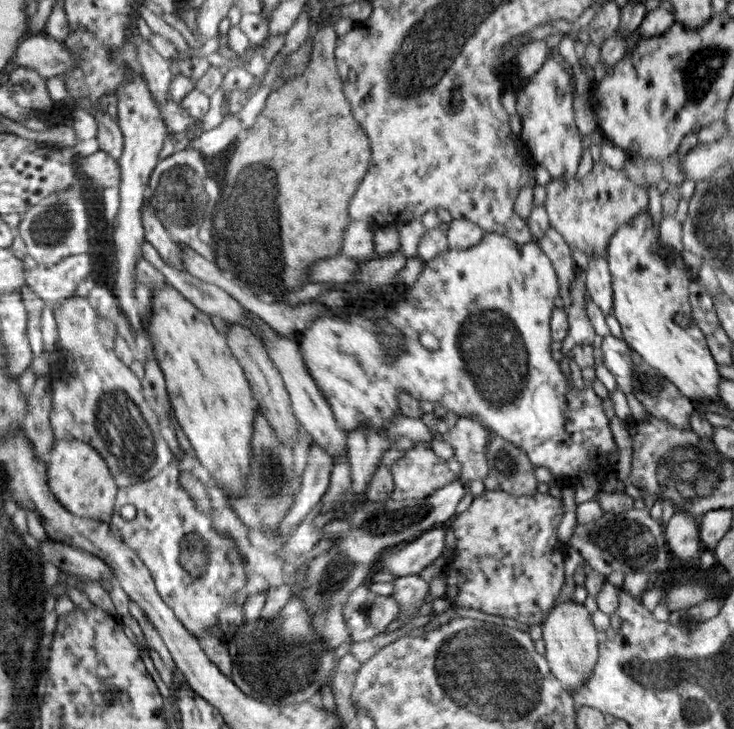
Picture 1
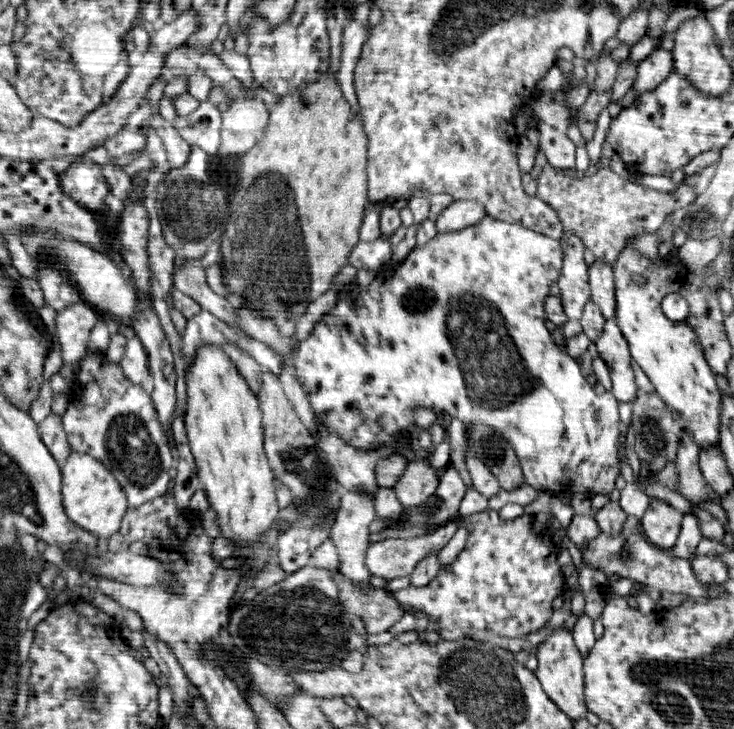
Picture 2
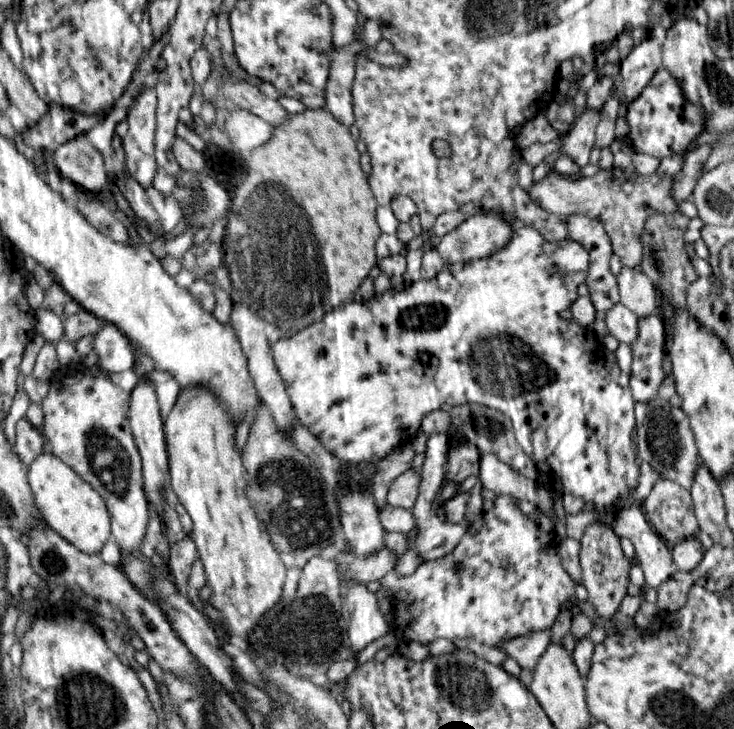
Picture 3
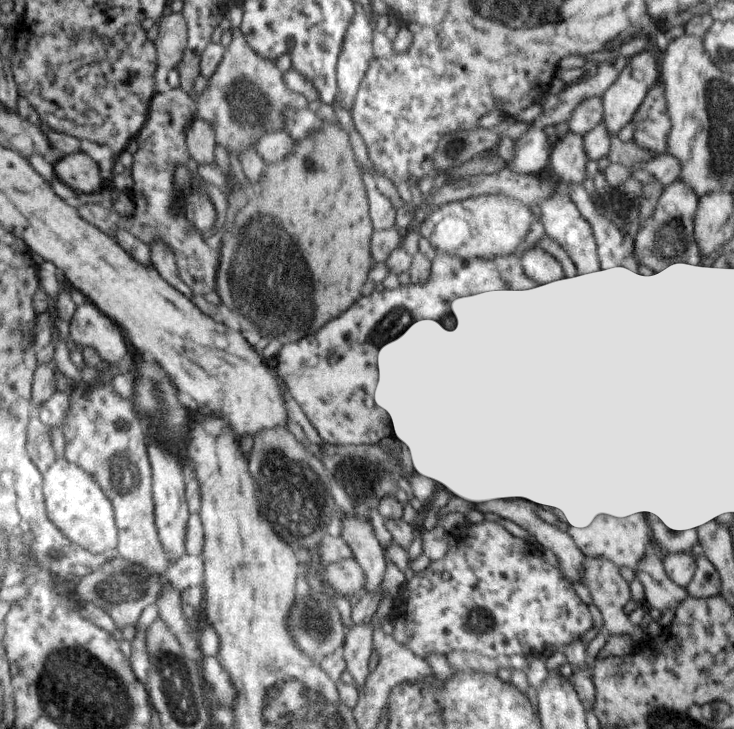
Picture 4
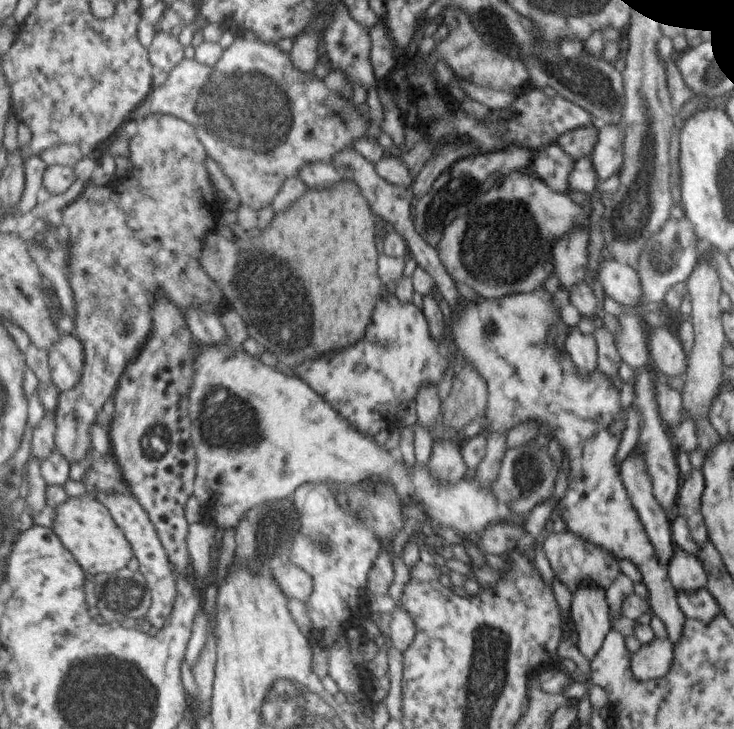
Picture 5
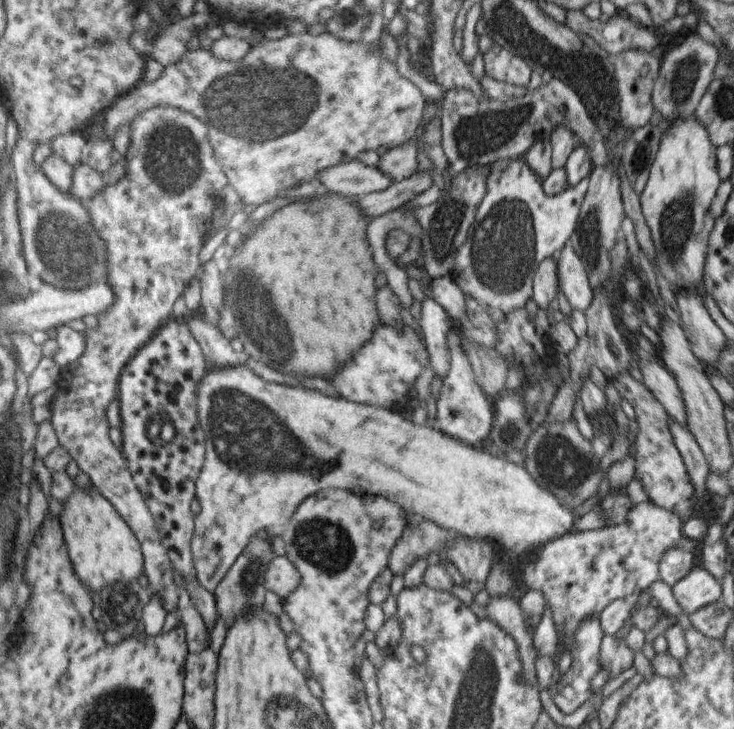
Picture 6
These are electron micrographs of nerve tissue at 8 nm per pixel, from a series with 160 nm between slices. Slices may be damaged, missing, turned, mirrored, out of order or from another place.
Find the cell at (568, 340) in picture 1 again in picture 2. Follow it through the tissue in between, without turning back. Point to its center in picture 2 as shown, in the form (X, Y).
(574, 291)

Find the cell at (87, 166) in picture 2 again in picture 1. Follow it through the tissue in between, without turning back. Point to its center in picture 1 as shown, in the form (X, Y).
(101, 167)

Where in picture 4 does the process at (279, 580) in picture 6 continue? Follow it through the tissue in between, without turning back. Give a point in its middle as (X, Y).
(348, 576)

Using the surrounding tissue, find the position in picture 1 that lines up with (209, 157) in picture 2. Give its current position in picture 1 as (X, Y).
(205, 152)

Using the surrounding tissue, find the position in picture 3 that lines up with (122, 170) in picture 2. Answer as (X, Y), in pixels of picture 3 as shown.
(125, 153)

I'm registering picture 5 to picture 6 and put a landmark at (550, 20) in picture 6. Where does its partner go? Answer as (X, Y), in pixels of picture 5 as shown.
(543, 29)

